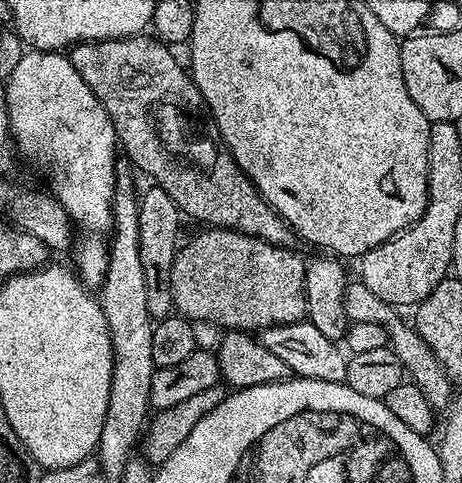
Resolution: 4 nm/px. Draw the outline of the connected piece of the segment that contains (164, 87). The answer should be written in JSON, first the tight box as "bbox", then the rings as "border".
{"bbox":[67,35,299,249],"border":[[[138,35],[136,37],[120,37],[119,39],[107,39],[106,41],[80,41],[78,45],[72,46],[68,50],[67,56],[69,62],[75,67],[75,71],[79,71],[79,75],[83,75],[83,83],[87,83],[87,87],[91,87],[91,91],[99,99],[99,103],[103,103],[103,107],[107,111],[107,115],[111,119],[111,123],[117,132],[117,143],[122,154],[129,156],[129,161],[134,165],[132,168],[138,174],[146,173],[150,178],[148,179],[152,184],[157,185],[163,191],[167,191],[167,195],[171,195],[171,199],[175,202],[178,209],[186,218],[189,217],[193,221],[202,221],[202,226],[212,227],[215,229],[230,229],[236,233],[242,233],[248,237],[255,239],[263,239],[263,243],[271,243],[275,247],[283,247],[288,249],[298,244],[299,238],[293,232],[291,226],[284,221],[284,219],[273,210],[272,207],[266,203],[259,195],[259,191],[251,183],[249,176],[237,166],[228,152],[216,149],[209,141],[188,141],[185,138],[185,117],[181,114],[181,109],[189,109],[193,104],[198,104],[199,94],[197,92],[197,85],[194,83],[192,76],[187,72],[186,66],[177,62],[177,57],[172,48],[166,45],[164,41],[158,39],[153,35]]]}

